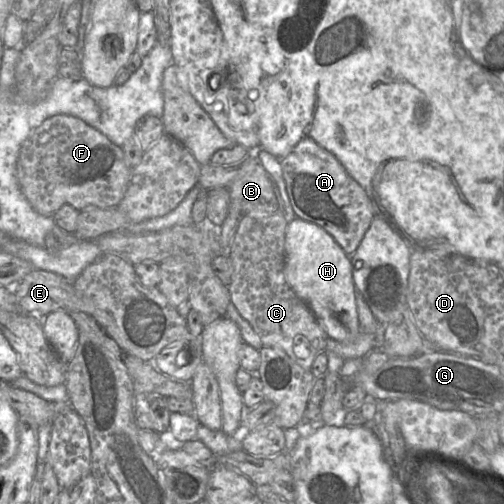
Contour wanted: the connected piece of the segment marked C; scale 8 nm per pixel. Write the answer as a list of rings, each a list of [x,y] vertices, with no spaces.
[[[279,213],[243,215],[229,250],[233,274],[228,289],[231,303],[251,325],[263,346],[280,348],[296,364],[310,370],[315,357],[326,351],[329,337],[285,280],[287,225],[284,215]]]

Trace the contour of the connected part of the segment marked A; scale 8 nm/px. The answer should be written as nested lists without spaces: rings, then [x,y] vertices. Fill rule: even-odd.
[[[301,141],[278,159],[296,217],[323,228],[347,255],[352,255],[375,217],[369,195],[329,151],[314,141]]]

